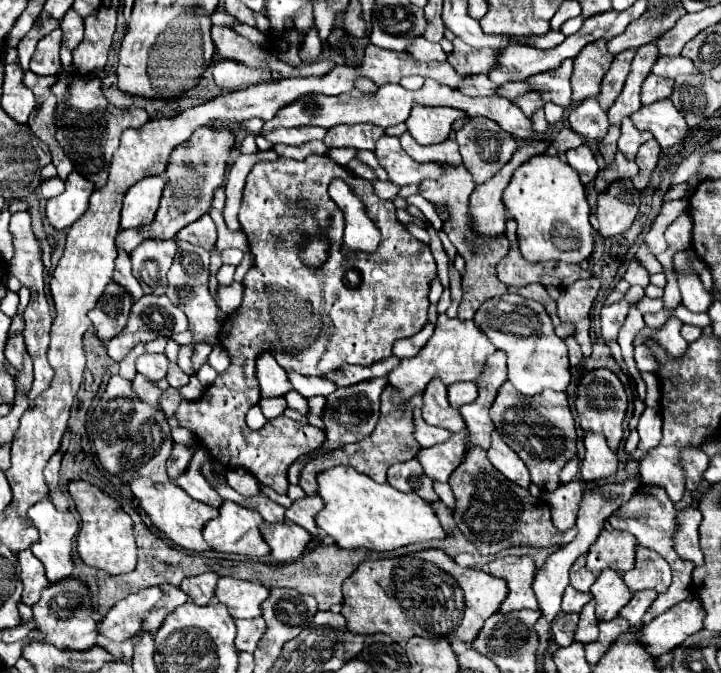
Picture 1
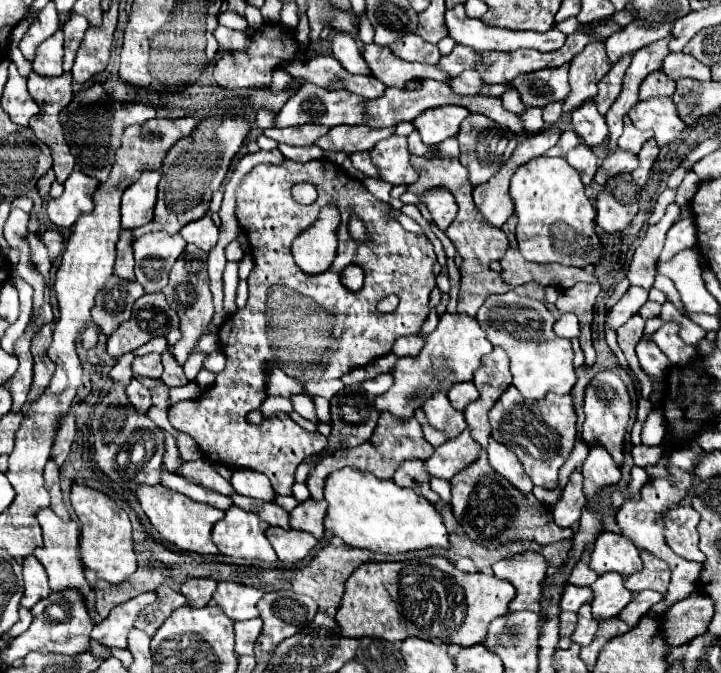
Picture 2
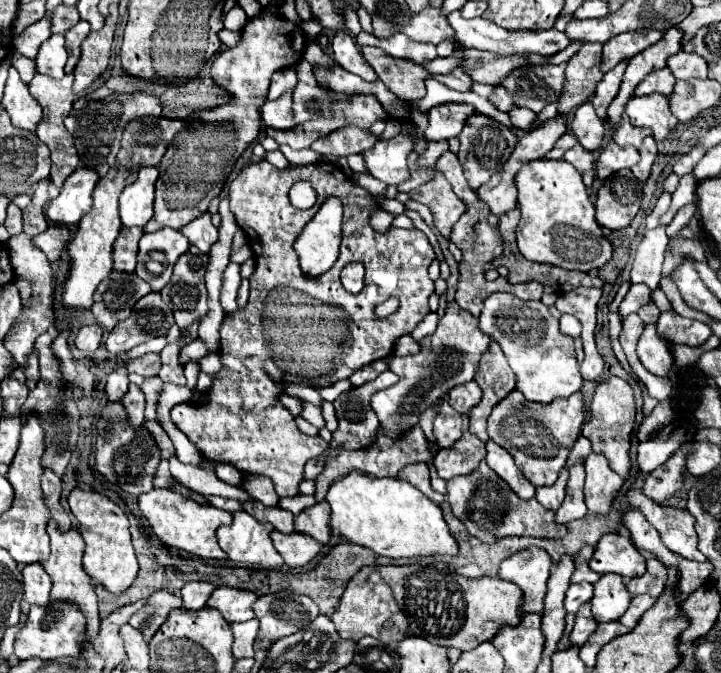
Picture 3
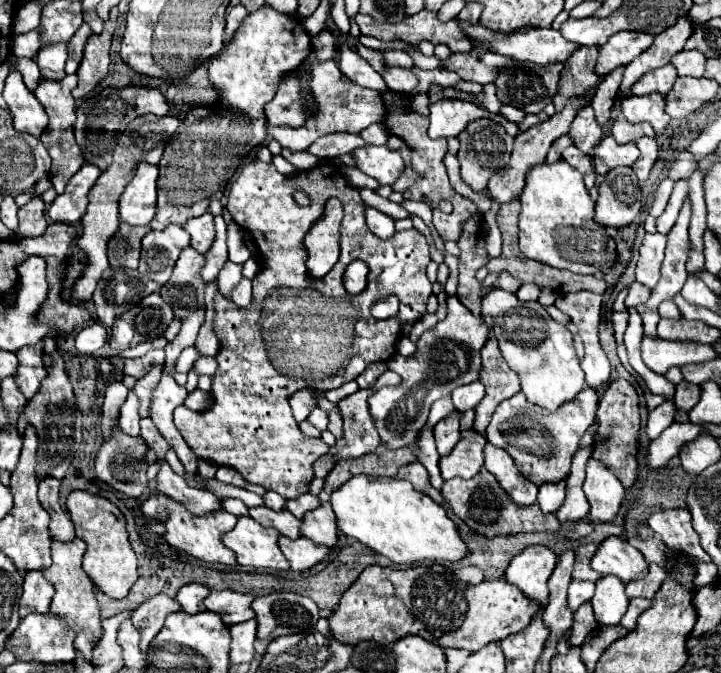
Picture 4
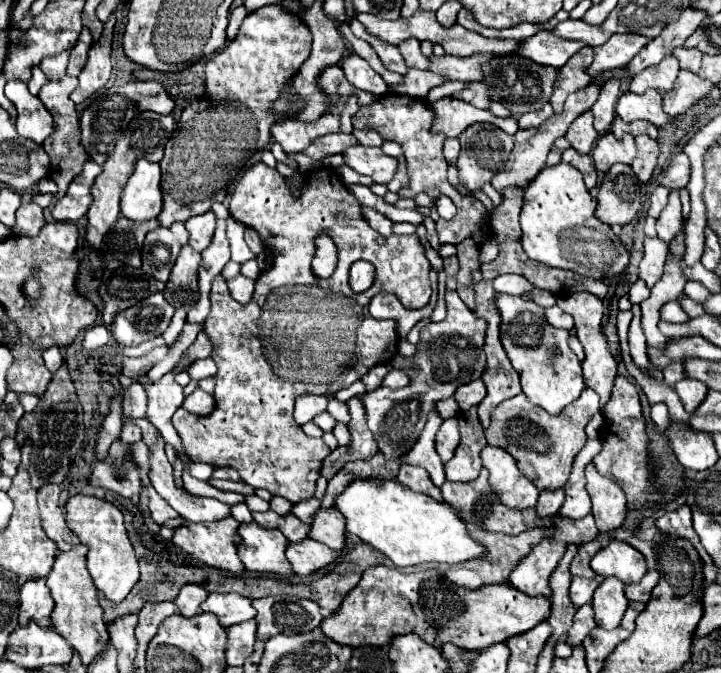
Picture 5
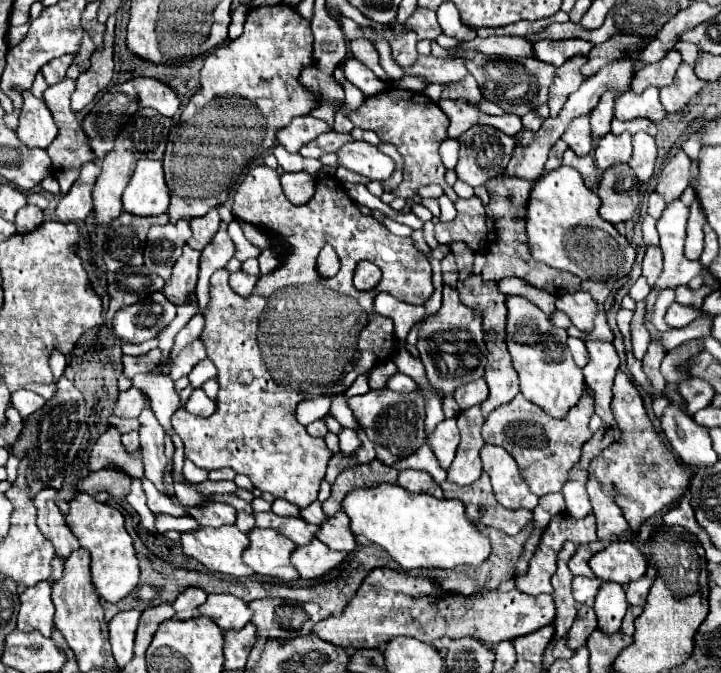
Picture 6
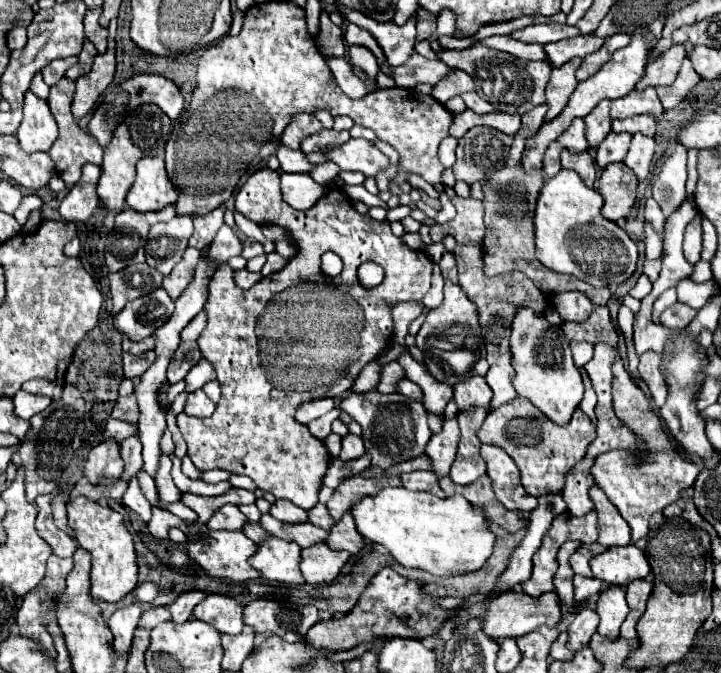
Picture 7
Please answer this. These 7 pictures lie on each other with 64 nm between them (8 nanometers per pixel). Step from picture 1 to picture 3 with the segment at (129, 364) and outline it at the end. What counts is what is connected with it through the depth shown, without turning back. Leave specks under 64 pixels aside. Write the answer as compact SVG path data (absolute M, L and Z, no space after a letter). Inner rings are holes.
M120 364L110 376L108 376L108 384L106 384L106 398L110 402L122 400L124 394L128 390L128 372L126 372L126 364Z

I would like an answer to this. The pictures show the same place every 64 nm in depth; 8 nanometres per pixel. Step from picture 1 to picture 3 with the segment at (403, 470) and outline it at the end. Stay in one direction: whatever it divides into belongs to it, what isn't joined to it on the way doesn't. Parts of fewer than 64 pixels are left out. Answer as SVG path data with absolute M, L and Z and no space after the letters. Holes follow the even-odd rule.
M418 462L418 464L410 464L406 468L400 470L398 474L400 480L408 480L412 486L416 486L420 492L424 492L432 502L440 504L444 502L444 496L434 492L432 486L430 486L430 474L428 474L428 466L424 462Z

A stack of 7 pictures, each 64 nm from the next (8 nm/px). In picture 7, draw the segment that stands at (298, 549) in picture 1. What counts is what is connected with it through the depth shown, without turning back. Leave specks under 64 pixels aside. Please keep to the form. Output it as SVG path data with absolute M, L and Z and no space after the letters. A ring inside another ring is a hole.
M316 544L312 548L302 550L300 570L304 574L304 580L312 586L330 584L336 580L348 558L348 552L336 552L326 544Z

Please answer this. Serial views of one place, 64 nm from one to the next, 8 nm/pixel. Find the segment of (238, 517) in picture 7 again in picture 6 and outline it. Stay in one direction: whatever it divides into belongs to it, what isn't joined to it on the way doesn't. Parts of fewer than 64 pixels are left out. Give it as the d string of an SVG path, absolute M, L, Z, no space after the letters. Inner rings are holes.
M222 502L208 504L202 510L188 508L188 512L190 512L192 518L196 518L200 522L200 526L220 528L220 526L226 526L226 524L234 524L236 522L236 510L230 504L222 504Z

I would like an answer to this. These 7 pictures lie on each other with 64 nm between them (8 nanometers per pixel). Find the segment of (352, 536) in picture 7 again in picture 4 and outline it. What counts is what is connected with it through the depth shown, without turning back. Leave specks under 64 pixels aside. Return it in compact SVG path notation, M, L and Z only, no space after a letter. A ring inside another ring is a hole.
M328 504L318 506L316 510L308 512L302 520L302 534L316 544L324 544L328 548L334 548L338 542L338 526L336 526L336 514Z

